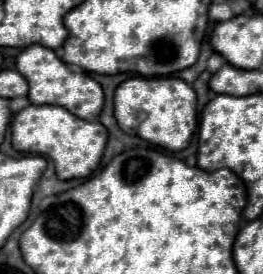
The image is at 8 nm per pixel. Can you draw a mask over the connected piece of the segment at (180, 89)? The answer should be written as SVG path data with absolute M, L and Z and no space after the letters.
M135 76L119 84L115 90L115 118L125 134L141 136L155 146L177 152L187 148L197 128L197 96L185 80L175 76L151 80Z

